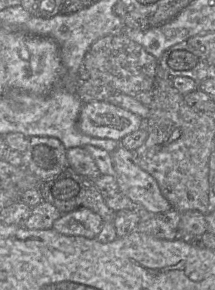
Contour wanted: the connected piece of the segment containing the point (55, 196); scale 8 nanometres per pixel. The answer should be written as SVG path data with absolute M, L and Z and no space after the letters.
M66 168L58 176L44 181L40 187L42 200L54 205L61 214L66 214L80 208L88 208L98 214L103 222L113 221L115 212L105 203L105 198L97 189L94 180Z

